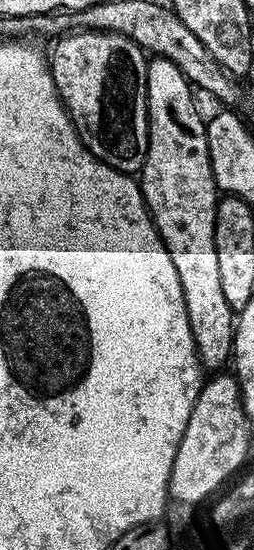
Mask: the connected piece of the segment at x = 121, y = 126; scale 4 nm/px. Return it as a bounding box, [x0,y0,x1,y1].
[47,30,149,175]

